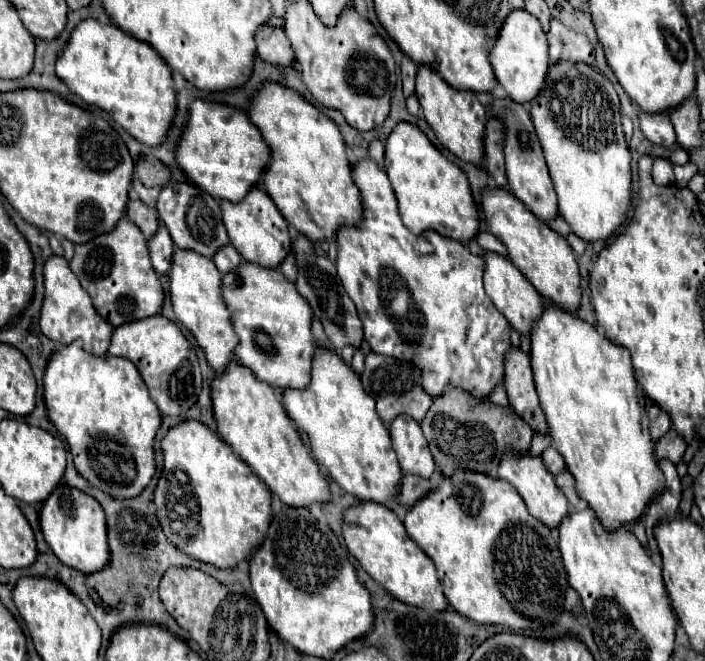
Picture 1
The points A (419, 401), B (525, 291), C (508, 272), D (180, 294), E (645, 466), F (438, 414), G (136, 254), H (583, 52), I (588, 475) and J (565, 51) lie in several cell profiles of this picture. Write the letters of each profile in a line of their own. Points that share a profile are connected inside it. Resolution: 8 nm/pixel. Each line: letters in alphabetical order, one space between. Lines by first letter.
A
B C
D
E I
F
G
H J

